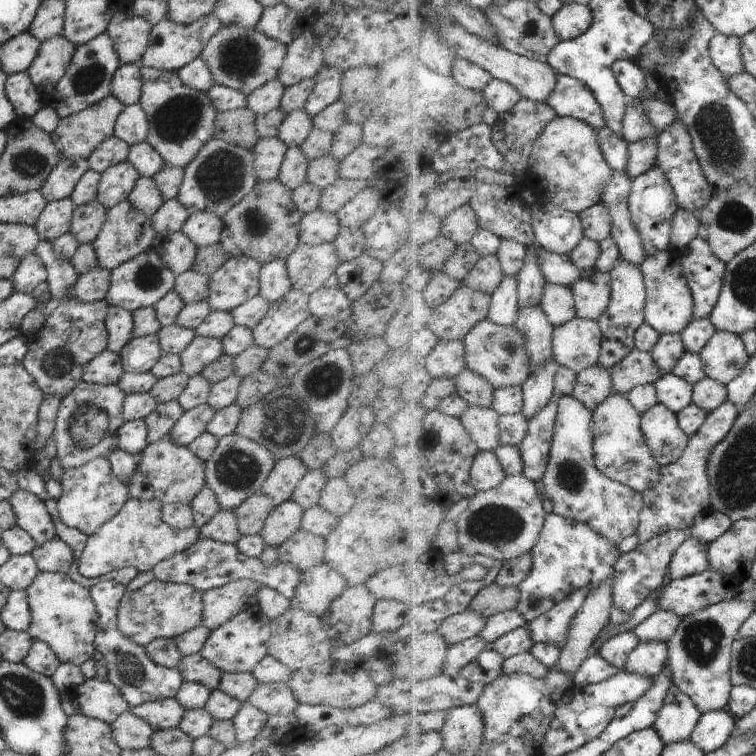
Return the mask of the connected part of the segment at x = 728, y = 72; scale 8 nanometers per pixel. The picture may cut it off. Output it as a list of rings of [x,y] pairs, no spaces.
[[[718,32],[711,42],[714,64],[727,77],[746,71],[744,53],[742,52],[742,39],[736,35],[730,36]]]

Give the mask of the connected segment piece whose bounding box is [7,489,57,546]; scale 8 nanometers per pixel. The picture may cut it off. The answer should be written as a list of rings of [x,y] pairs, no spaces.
[[[18,489],[7,501],[14,510],[17,525],[30,534],[36,546],[42,546],[57,538],[53,520],[41,498]]]

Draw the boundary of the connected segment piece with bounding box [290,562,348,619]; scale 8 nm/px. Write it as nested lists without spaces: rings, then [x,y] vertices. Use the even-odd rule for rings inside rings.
[[[322,562],[300,573],[300,584],[296,588],[296,596],[291,600],[290,609],[304,610],[320,619],[346,586],[344,576]]]

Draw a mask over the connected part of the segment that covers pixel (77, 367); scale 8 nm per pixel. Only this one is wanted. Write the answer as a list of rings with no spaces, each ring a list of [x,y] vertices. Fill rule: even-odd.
[[[66,299],[47,316],[43,329],[30,342],[22,366],[32,375],[45,396],[65,397],[81,381],[82,370],[102,351],[107,349],[108,334],[104,320],[110,304],[106,299],[94,302]]]

